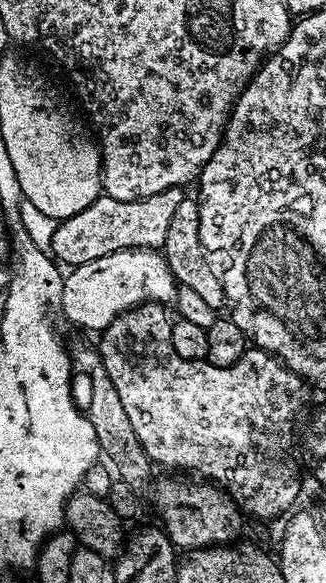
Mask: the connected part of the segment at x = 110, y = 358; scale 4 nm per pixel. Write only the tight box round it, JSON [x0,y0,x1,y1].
[97,303,308,521]

